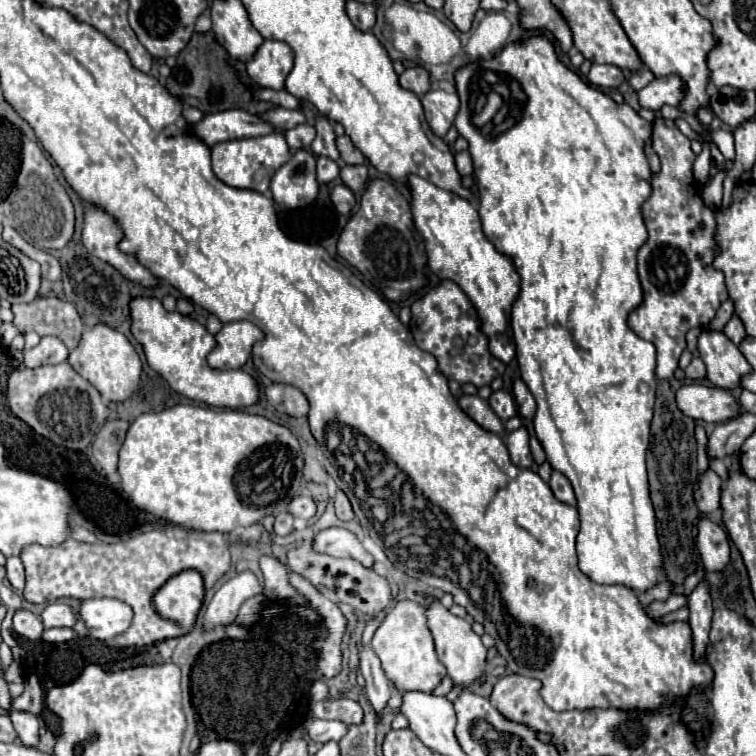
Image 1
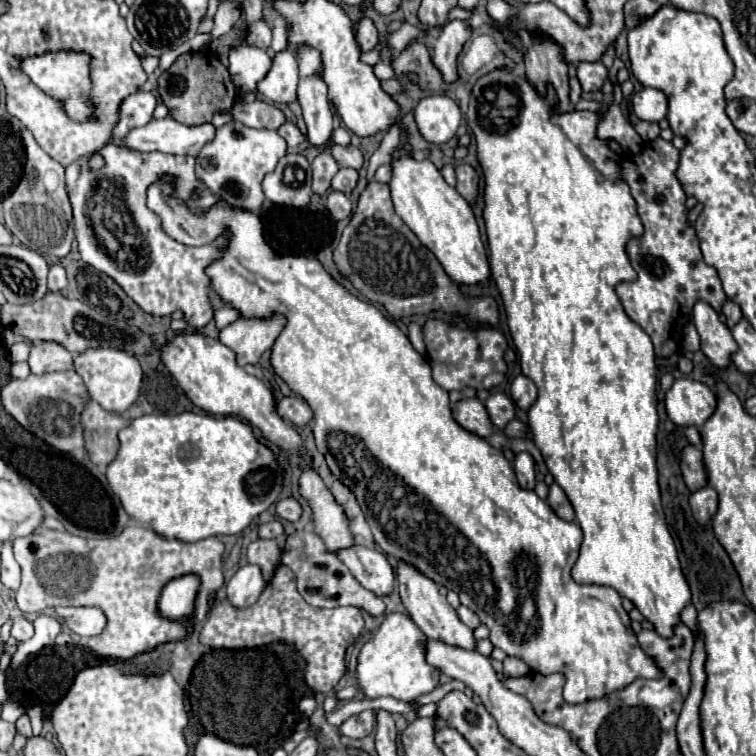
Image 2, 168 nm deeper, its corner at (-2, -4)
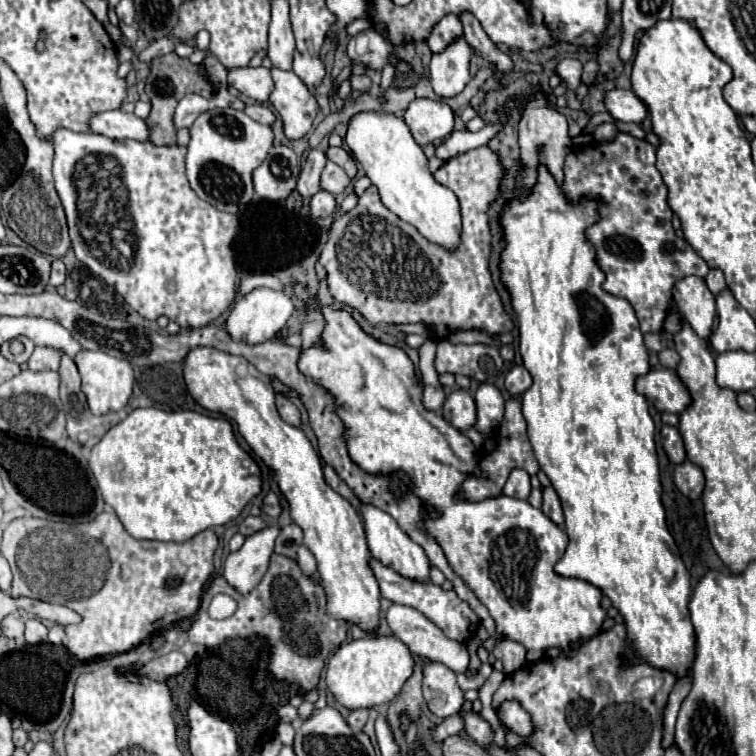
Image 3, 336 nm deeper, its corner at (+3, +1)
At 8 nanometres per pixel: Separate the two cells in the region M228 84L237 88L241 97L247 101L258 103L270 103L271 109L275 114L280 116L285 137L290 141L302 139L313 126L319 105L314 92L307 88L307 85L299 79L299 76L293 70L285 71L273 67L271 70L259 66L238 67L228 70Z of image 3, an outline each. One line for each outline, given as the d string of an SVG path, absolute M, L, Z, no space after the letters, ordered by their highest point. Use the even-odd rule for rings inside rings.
M263 66L228 70L228 84L236 87L243 99L263 104L269 102L275 87L270 69Z
M273 67L270 72L275 85L269 97L270 107L281 118L285 137L300 140L312 128L319 111L316 95L293 70Z

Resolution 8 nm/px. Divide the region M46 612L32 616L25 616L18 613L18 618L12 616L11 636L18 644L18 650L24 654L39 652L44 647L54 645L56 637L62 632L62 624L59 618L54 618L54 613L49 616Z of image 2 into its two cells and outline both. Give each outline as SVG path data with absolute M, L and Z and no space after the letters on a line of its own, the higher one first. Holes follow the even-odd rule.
M41 612L34 616L34 636L16 645L20 652L32 654L32 652L39 652L44 647L54 645L56 637L62 632L62 624L60 624L59 618L54 618L54 613L50 613L49 616L44 616L47 614L46 612Z
M18 613L18 618L12 616L11 636L14 637L18 643L25 642L34 636L35 630L33 626L32 616L25 616Z

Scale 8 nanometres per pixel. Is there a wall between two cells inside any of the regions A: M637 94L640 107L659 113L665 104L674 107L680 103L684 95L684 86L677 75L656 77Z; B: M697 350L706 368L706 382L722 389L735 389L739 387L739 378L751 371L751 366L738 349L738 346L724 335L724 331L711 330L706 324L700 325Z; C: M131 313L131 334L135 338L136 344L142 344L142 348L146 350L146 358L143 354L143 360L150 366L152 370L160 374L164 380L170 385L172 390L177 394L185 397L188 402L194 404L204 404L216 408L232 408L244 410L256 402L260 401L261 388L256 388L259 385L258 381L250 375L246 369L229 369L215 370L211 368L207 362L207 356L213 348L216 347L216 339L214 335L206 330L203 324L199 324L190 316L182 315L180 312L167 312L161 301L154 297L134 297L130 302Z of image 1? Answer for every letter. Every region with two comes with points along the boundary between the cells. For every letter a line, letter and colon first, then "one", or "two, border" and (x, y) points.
A: one
B: one
C: one

